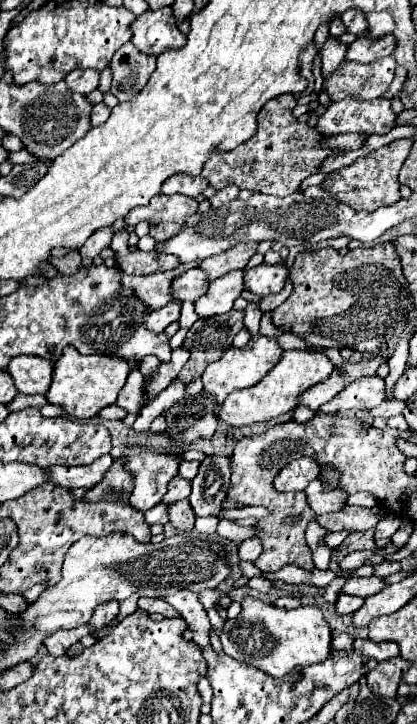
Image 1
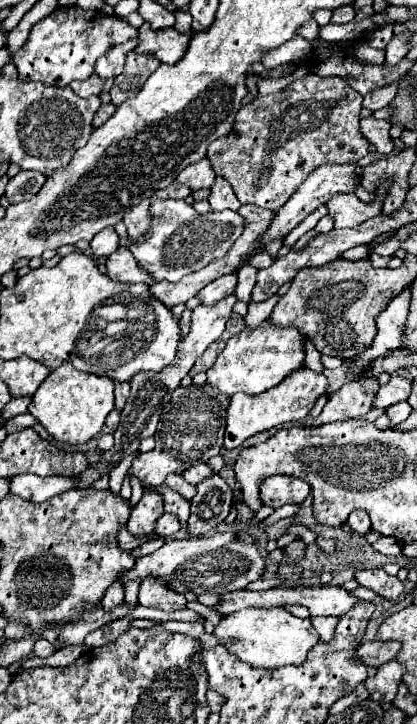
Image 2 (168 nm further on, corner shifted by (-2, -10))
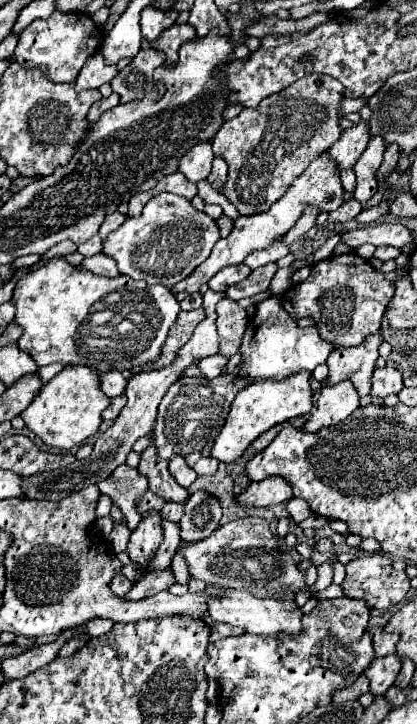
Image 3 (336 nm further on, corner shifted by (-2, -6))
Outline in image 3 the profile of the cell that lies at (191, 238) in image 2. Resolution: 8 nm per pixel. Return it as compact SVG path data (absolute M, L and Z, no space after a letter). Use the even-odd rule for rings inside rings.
M161 192L145 204L139 218L127 218L111 232L111 236L103 240L101 252L117 262L121 274L171 288L209 258L211 248L219 238L219 228L211 216L197 212L193 204L181 196Z

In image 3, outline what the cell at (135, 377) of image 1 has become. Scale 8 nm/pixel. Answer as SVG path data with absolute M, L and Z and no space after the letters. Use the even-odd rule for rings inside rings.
M53 258L45 268L39 268L31 274L25 274L13 292L13 300L15 300L15 308L17 308L17 316L15 322L23 328L23 336L17 342L19 348L23 352L27 352L29 356L33 356L33 360L37 362L37 366L47 366L53 362L61 362L61 364L81 364L81 366L89 366L95 372L99 372L99 384L101 390L107 392L109 398L123 394L127 380L123 378L121 372L131 370L133 366L143 366L147 362L153 362L159 358L161 354L161 346L163 340L167 338L169 328L173 326L173 322L177 320L179 314L179 302L175 298L175 294L169 288L163 288L159 284L149 286L145 282L137 282L131 280L129 276L117 276L117 278L103 278L103 276L93 276L91 272L79 272L75 266L67 264L63 258ZM97 308L111 308L111 310L129 310L129 316L147 316L147 322L141 324L145 326L145 334L141 336L129 336L129 334L119 334L115 330L105 330L103 326L97 326L91 322L91 314Z

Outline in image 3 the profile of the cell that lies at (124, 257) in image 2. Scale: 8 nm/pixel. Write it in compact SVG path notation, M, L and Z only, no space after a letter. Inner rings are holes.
M95 254L95 256L91 256L91 258L85 258L77 268L83 270L83 272L97 274L97 276L109 276L109 278L119 276L119 270L117 270L115 260L111 260L111 258L105 256L105 254Z

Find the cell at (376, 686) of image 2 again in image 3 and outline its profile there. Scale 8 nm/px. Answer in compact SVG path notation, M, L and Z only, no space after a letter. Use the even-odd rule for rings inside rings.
M395 654L375 658L365 672L365 676L371 680L371 694L383 696L393 686L399 670L401 670L401 662Z

